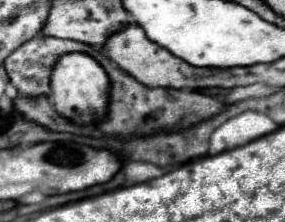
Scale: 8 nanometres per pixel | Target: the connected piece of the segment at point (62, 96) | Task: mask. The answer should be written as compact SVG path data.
M66 53L58 57L50 75L50 99L56 111L74 123L92 123L106 115L110 79L96 59L86 53Z

